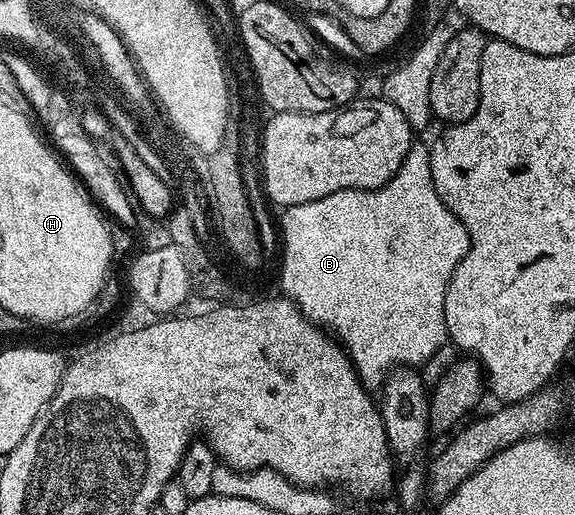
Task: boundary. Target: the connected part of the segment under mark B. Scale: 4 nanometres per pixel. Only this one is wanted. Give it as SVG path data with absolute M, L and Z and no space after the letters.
M412 144L409 152L405 156L405 160L392 178L380 190L342 190L341 192L333 192L333 196L325 196L321 200L313 200L309 204L297 204L296 206L288 206L282 211L283 214L283 271L279 274L279 283L281 290L290 290L291 294L297 297L304 312L304 316L310 320L315 326L326 328L337 339L340 346L347 351L348 358L354 364L356 372L359 373L359 380L362 385L368 388L382 387L386 382L388 374L393 370L400 368L419 368L422 367L422 362L427 362L439 349L442 348L443 342L448 341L447 329L445 328L445 292L449 280L453 276L453 272L457 268L457 264L461 264L461 260L469 252L471 241L469 240L469 232L465 228L465 224L461 224L461 220L457 220L457 216L453 216L453 212L449 212L447 205L441 200L441 196L437 196L437 188L433 188L433 172L431 171L431 152L426 145Z

